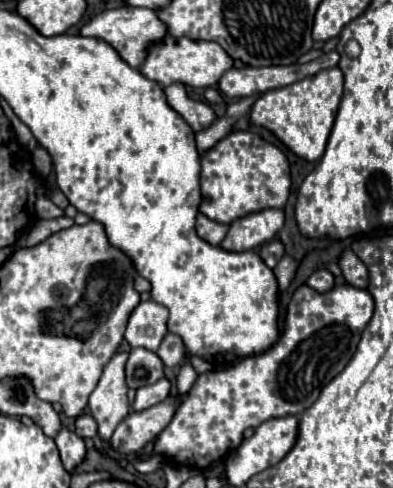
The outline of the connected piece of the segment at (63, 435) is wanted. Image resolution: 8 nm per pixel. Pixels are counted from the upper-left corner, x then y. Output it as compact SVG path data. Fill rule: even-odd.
M62 427L60 433L54 437L54 441L58 445L58 451L60 451L60 457L62 457L62 463L64 463L66 471L70 471L78 463L82 463L82 459L86 455L86 445L76 433Z

